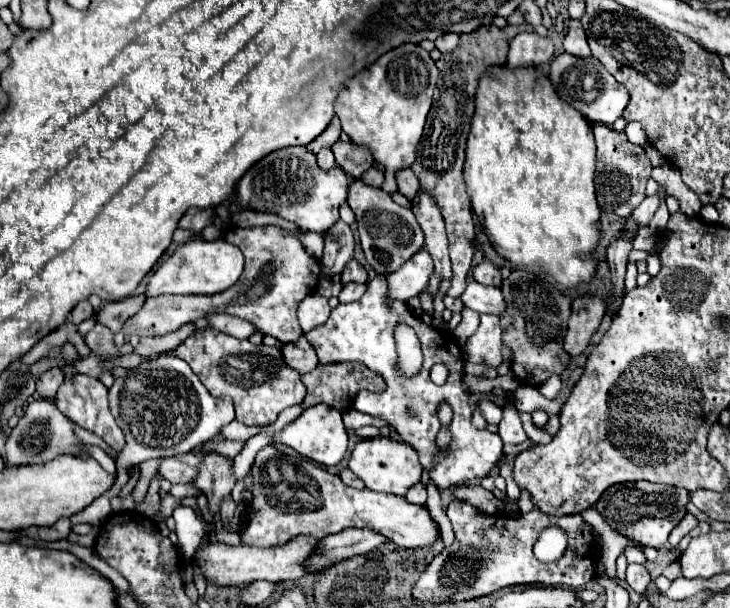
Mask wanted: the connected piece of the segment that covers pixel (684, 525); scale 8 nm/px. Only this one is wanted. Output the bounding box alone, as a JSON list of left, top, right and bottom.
[668,512,698,548]

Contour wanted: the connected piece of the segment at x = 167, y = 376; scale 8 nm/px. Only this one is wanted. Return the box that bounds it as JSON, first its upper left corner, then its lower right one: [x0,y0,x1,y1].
[70,354,234,526]

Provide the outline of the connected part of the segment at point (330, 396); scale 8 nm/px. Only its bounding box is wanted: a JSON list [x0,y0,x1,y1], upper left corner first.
[302,362,386,414]

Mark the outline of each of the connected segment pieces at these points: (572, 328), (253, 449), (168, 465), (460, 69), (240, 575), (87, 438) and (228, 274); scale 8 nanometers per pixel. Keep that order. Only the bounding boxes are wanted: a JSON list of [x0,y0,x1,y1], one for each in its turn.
[[564,296,606,358],[232,434,274,480],[158,458,196,484],[412,24,532,296],[196,536,316,586],[74,423,115,460],[146,238,244,296]]

